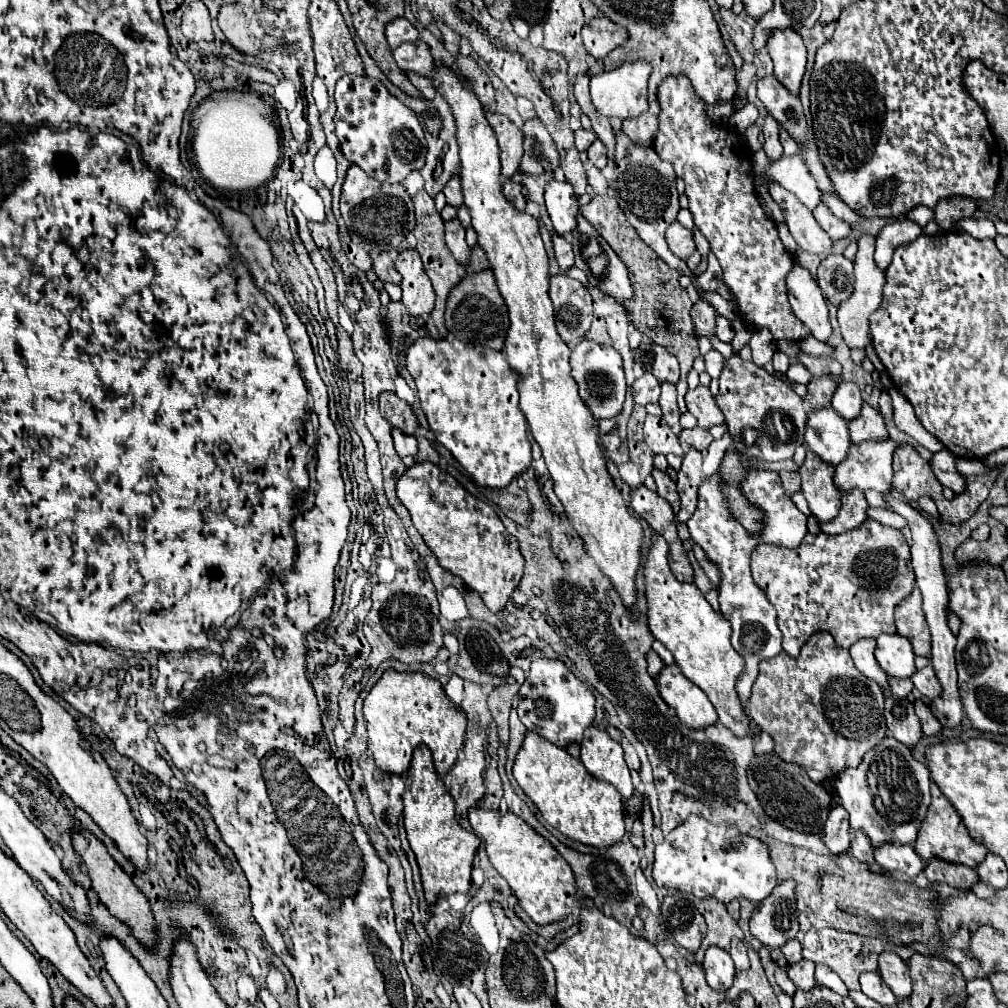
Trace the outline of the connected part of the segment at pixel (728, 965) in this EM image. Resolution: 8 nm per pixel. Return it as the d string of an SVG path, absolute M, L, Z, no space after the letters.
M710 947L706 951L702 969L706 973L706 981L714 991L726 991L732 985L734 979L734 963L732 957L720 949L720 947Z

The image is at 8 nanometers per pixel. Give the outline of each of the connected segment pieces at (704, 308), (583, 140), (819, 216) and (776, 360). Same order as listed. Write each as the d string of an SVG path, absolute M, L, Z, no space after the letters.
M698 299L690 311L692 323L696 325L698 333L708 337L714 333L714 319L716 319L716 309L706 301L706 299Z
M578 129L576 131L576 149L586 151L594 139L596 139L596 133L592 129Z
M820 203L820 205L812 211L812 215L814 215L814 219L818 221L818 225L830 235L832 241L836 241L836 239L844 239L844 237L850 235L850 223L846 223L846 221L834 217L834 215L828 211L826 205Z
M778 349L774 352L774 355L772 357L772 364L775 373L785 374L790 363L791 360L785 353L782 353L782 351Z

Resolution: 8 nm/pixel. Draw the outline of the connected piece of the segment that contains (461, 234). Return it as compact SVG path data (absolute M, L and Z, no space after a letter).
M452 219L446 223L446 233L444 233L446 245L450 249L450 253L454 255L454 259L458 261L458 265L466 267L470 263L470 247L466 243L466 231L462 227L462 223L458 219Z

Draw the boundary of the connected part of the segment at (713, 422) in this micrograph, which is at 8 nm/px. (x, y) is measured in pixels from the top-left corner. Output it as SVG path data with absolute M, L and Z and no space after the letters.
M698 385L696 389L686 393L686 405L688 405L688 411L696 417L698 427L702 427L702 429L712 429L712 427L724 423L724 417L720 413L710 389L704 385Z

